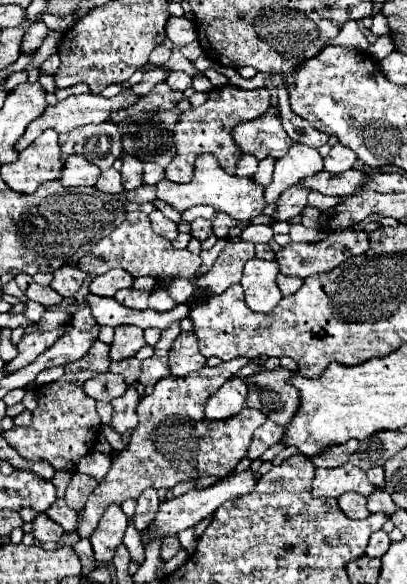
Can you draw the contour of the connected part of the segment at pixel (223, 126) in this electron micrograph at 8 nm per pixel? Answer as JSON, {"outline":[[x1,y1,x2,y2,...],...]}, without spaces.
{"outline":[[230,84,212,88,208,100,198,108,186,110,180,122,176,124,174,128,176,156,166,168,166,178,172,182,190,182,194,176,194,164,202,154,214,154,220,168,224,168,224,172,228,174,234,174,236,162,240,158,240,150,234,146,234,140,230,138,230,130,236,126,236,122,246,122,262,116,268,110,268,106,270,106,270,94,266,88,242,90]]}

